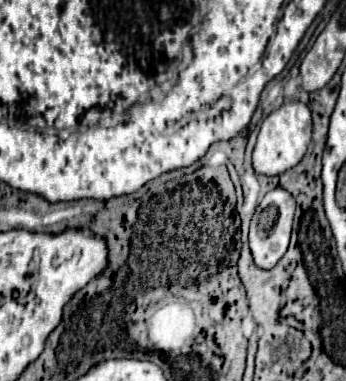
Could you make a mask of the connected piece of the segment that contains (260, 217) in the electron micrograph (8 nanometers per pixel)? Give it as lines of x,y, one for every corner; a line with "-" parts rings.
274,188
262,198
262,202
260,202
260,206
254,212
252,222
250,222
250,250
252,250
256,266
272,268
284,256
284,252
288,248
288,242
290,242
294,208
296,208
296,200
284,188

